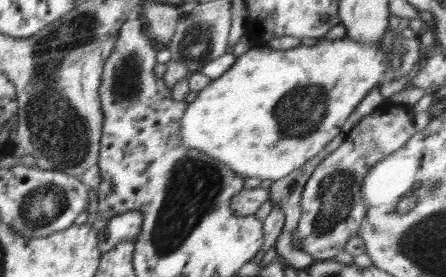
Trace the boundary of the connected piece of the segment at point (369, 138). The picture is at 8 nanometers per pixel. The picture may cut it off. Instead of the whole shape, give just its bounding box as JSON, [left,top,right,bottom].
[295,99,416,261]

